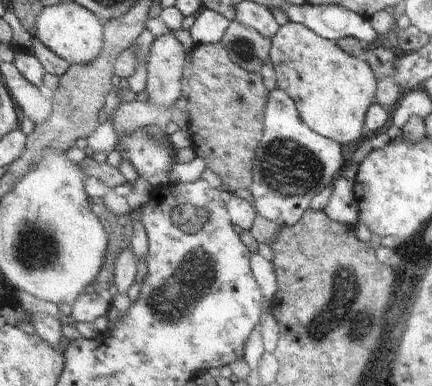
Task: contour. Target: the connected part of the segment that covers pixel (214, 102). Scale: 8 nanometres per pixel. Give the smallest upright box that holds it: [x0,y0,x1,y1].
[185,44,271,192]

